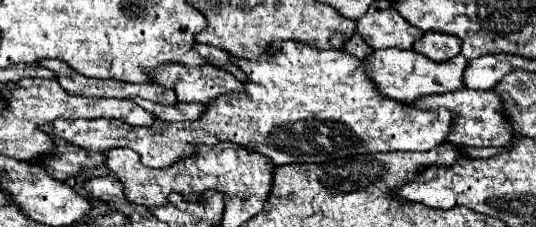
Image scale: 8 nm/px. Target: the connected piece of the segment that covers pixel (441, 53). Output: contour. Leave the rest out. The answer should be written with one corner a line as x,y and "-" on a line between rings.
428,31
422,39
414,41
414,51
430,57
432,61
444,62
460,53
458,37
446,33

